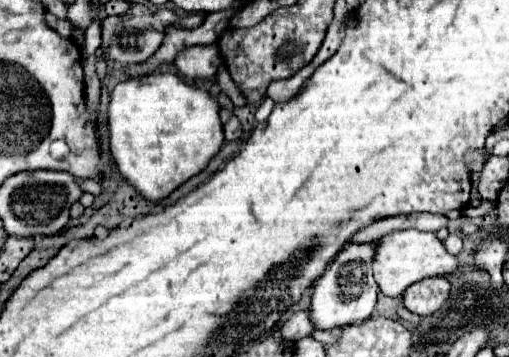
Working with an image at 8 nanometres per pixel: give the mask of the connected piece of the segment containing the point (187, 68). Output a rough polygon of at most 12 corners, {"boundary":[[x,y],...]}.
{"boundary":[[213,46],[187,48],[175,58],[189,80],[213,80],[219,54]]}

